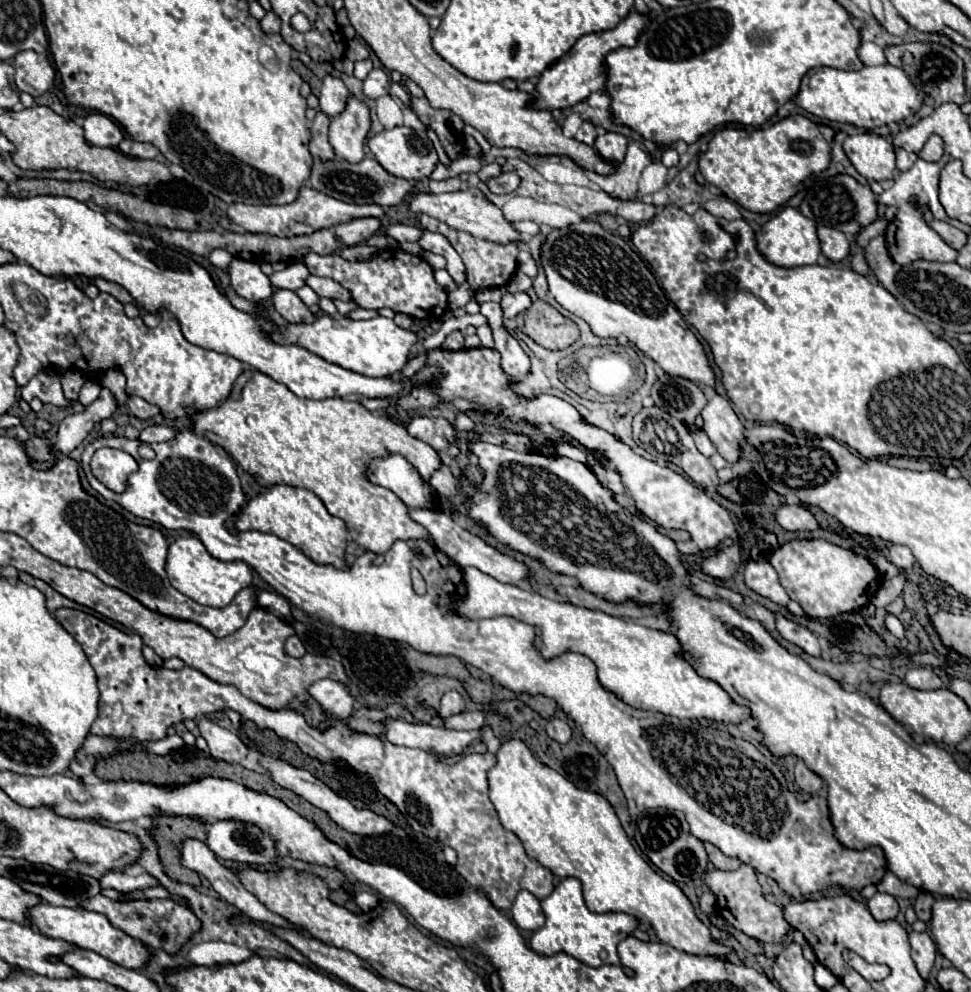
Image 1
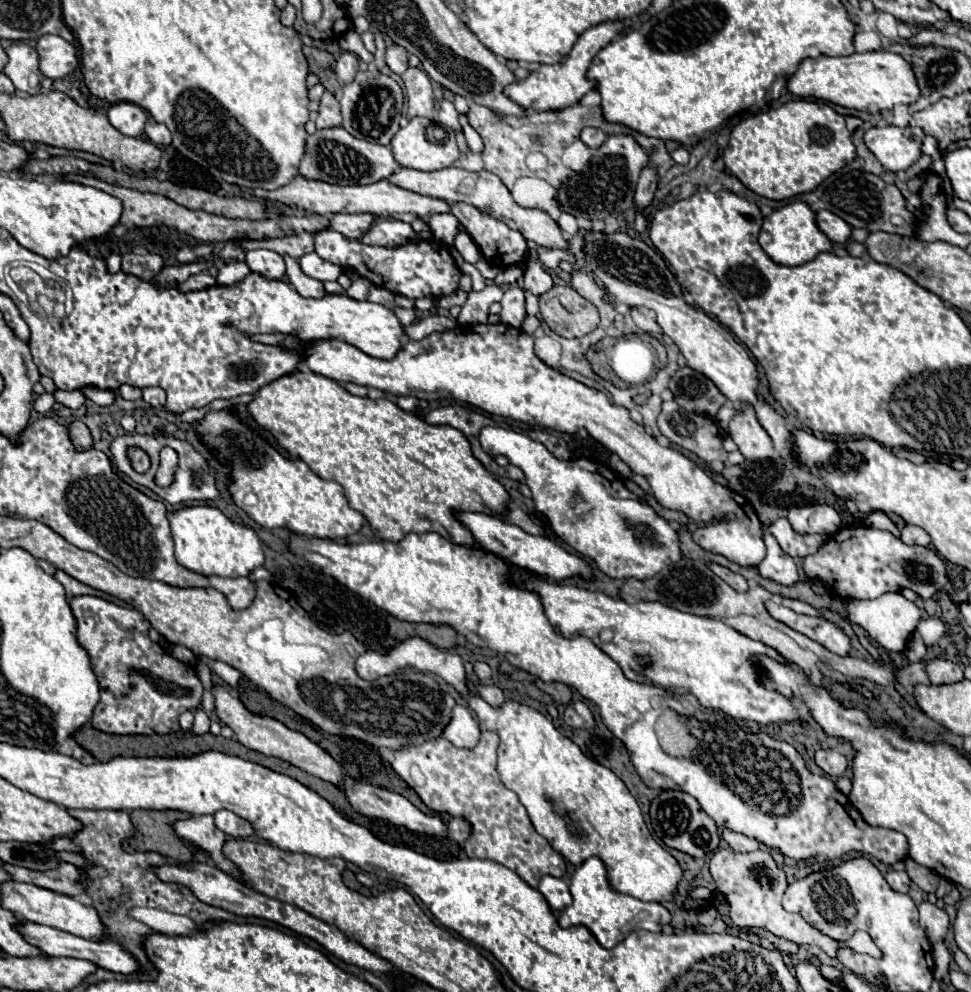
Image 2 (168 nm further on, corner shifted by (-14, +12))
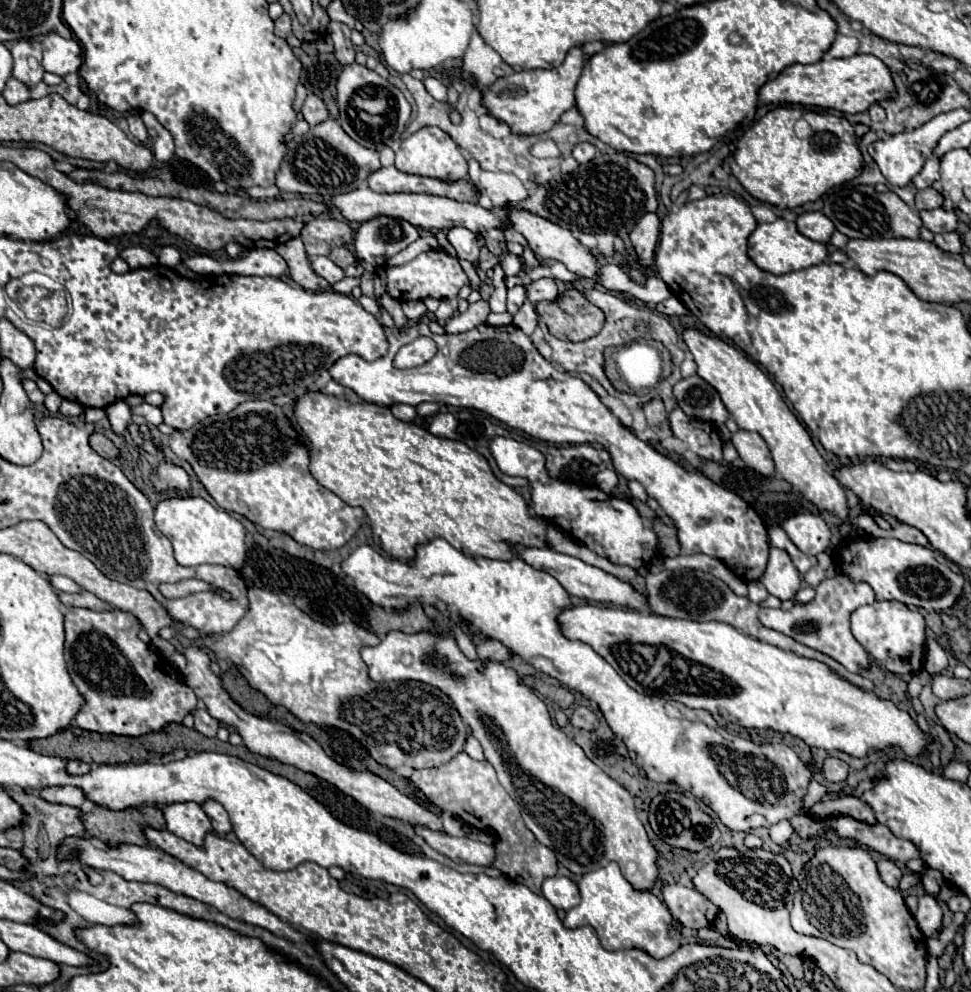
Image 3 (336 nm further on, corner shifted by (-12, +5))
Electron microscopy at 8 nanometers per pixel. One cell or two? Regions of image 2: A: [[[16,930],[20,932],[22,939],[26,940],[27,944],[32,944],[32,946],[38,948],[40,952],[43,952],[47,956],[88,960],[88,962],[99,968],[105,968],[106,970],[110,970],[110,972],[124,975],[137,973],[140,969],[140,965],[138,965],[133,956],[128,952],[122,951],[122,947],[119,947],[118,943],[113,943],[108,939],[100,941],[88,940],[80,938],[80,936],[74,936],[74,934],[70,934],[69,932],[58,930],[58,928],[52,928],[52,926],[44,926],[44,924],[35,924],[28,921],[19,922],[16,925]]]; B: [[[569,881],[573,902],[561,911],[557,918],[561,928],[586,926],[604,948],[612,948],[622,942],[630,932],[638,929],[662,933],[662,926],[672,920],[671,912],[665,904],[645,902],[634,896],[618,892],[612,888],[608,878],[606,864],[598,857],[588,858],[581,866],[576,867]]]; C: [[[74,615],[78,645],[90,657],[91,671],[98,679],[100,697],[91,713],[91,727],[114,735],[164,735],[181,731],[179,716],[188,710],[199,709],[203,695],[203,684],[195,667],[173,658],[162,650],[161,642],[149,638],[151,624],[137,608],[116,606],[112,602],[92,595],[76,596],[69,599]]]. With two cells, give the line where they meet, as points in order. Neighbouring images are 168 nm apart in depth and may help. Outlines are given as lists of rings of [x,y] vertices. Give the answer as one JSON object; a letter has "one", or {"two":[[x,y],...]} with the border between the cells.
{"A":"one","B":"one","C":"one"}

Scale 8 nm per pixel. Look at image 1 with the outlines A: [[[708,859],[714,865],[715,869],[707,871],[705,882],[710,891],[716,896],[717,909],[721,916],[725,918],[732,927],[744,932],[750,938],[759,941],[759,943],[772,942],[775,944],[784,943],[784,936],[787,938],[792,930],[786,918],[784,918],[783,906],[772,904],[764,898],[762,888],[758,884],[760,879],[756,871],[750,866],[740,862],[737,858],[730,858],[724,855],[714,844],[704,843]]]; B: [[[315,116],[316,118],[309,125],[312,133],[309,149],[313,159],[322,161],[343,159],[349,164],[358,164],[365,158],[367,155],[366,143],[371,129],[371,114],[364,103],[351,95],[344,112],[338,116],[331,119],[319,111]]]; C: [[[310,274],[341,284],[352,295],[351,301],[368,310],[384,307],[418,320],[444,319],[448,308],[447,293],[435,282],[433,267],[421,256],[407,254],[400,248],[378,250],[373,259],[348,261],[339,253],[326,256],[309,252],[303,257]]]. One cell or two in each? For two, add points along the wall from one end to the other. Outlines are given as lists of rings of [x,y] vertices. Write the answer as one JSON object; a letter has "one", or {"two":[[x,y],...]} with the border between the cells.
{"A":{"two":[[743,863],[733,870],[715,869]]},"B":{"two":[[331,119],[328,124],[328,140],[337,158]]},"C":"one"}

